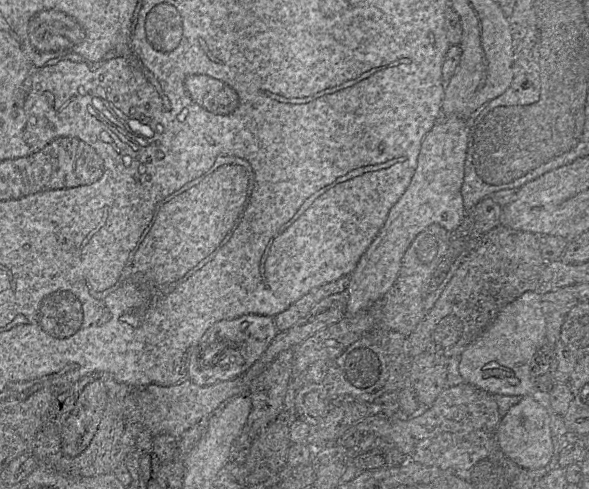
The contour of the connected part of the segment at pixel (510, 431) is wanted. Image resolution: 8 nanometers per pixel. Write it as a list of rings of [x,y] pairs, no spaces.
[[[536,391],[524,396],[501,419],[498,427],[499,449],[522,469],[535,471],[548,466],[554,456],[550,420],[551,411],[539,401]]]

